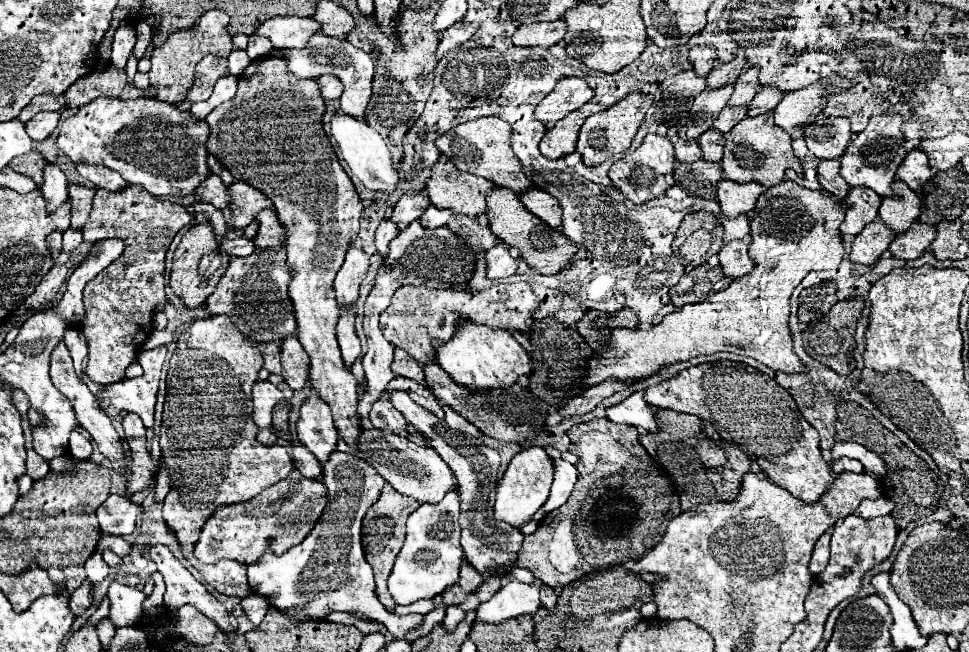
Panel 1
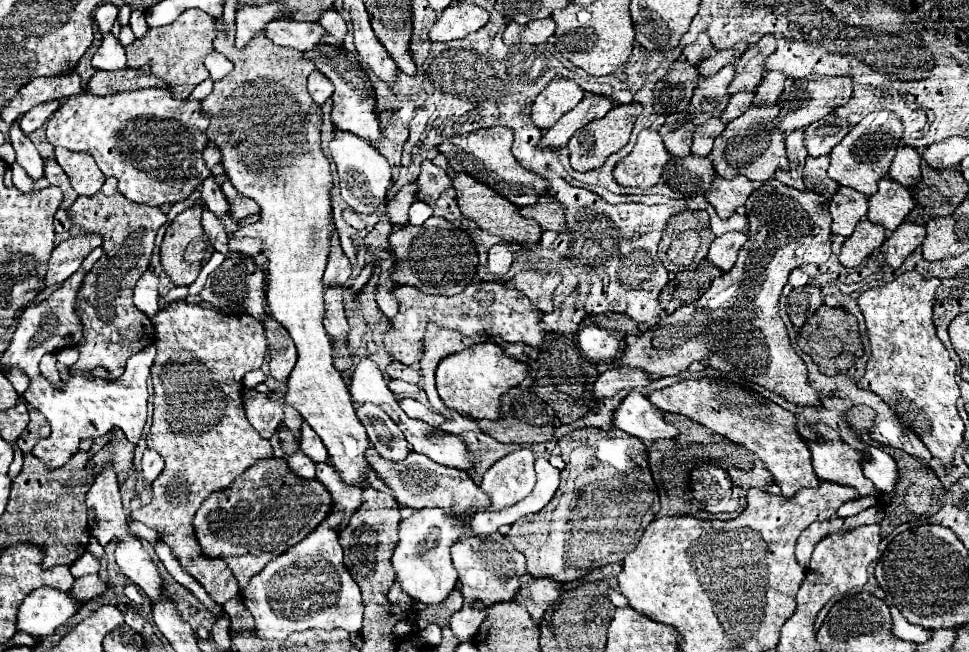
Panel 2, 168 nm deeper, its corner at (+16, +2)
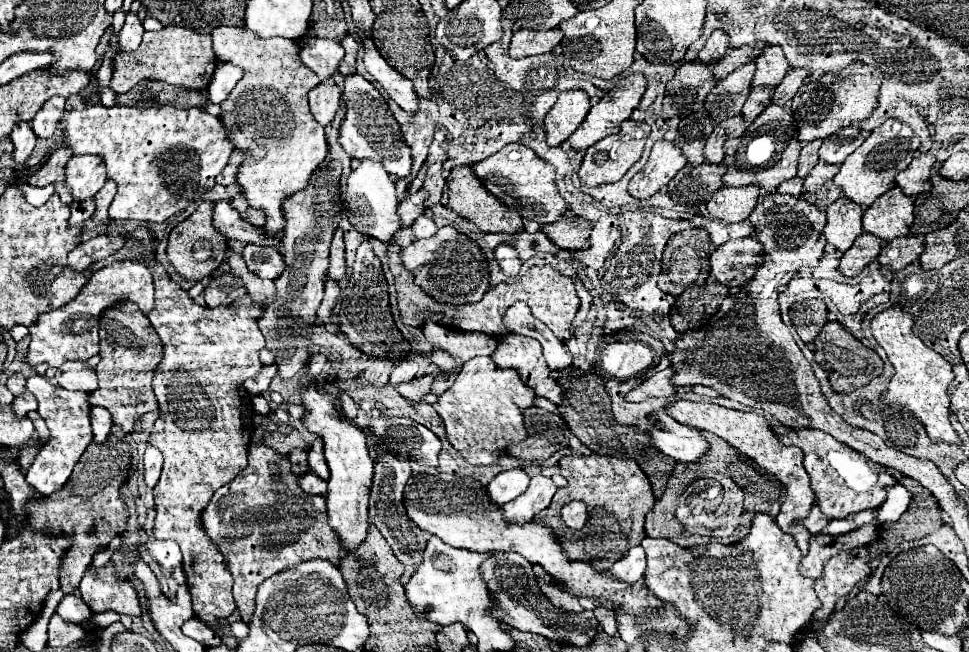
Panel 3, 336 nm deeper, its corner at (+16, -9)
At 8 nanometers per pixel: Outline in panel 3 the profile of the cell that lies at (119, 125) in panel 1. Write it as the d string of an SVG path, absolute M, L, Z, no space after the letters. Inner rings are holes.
M92 104L82 110L66 110L62 114L64 144L74 154L100 156L106 164L106 174L118 184L118 194L110 204L112 220L140 220L140 222L164 222L172 214L186 210L192 202L200 200L204 192L214 186L214 178L228 164L228 156L234 150L226 138L226 130L220 118L210 116L200 108L174 108L164 104L160 108L138 106L112 106Z

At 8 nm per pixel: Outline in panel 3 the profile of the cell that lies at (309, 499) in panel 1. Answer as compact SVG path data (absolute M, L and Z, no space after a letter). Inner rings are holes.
M250 444L248 468L212 496L202 512L202 526L234 576L234 600L246 624L254 612L256 588L266 578L312 558L326 558L338 566L344 552L328 524L324 496L306 494L288 460L264 444Z

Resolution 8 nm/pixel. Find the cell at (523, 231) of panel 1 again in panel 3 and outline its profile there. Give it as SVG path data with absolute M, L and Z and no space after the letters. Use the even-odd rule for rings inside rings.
M456 166L456 168L452 168L450 174L448 174L448 178L446 178L446 182L448 182L448 194L450 194L450 208L458 216L474 222L482 232L518 234L518 232L524 230L520 214L514 212L514 210L508 210L508 206L504 206L500 200L496 200L496 196L492 196L480 184L480 180L476 180L476 176L474 176L474 172L472 172L470 166Z

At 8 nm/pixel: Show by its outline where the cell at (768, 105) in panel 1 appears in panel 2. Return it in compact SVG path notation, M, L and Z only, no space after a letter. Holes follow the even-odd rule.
M766 71L762 83L756 89L754 105L774 105L784 89L786 75L780 71Z

